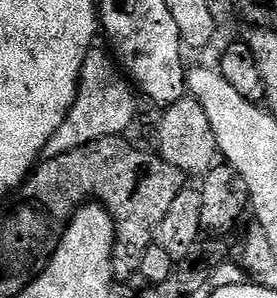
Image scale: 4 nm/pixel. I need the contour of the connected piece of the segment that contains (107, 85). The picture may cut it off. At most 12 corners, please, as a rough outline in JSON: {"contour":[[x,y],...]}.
{"contour":[[88,52],[70,108],[43,146],[65,155],[119,137],[135,117],[132,86]]}

